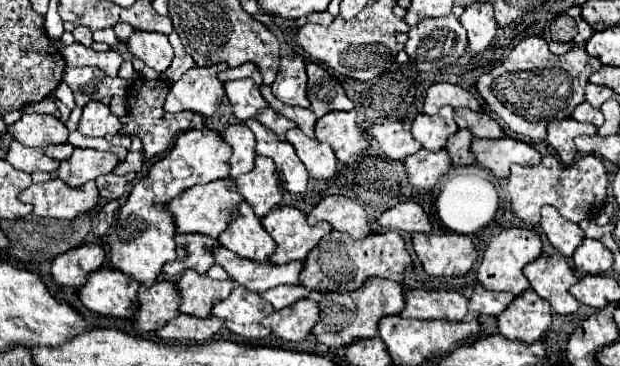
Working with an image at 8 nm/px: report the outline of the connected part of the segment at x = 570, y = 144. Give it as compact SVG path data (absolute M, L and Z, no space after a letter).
M564 118L564 120L556 120L550 122L548 126L548 142L550 146L558 152L562 166L570 166L578 154L576 146L574 146L574 138L576 136L594 136L596 134L596 126L592 124L582 124L574 118Z

